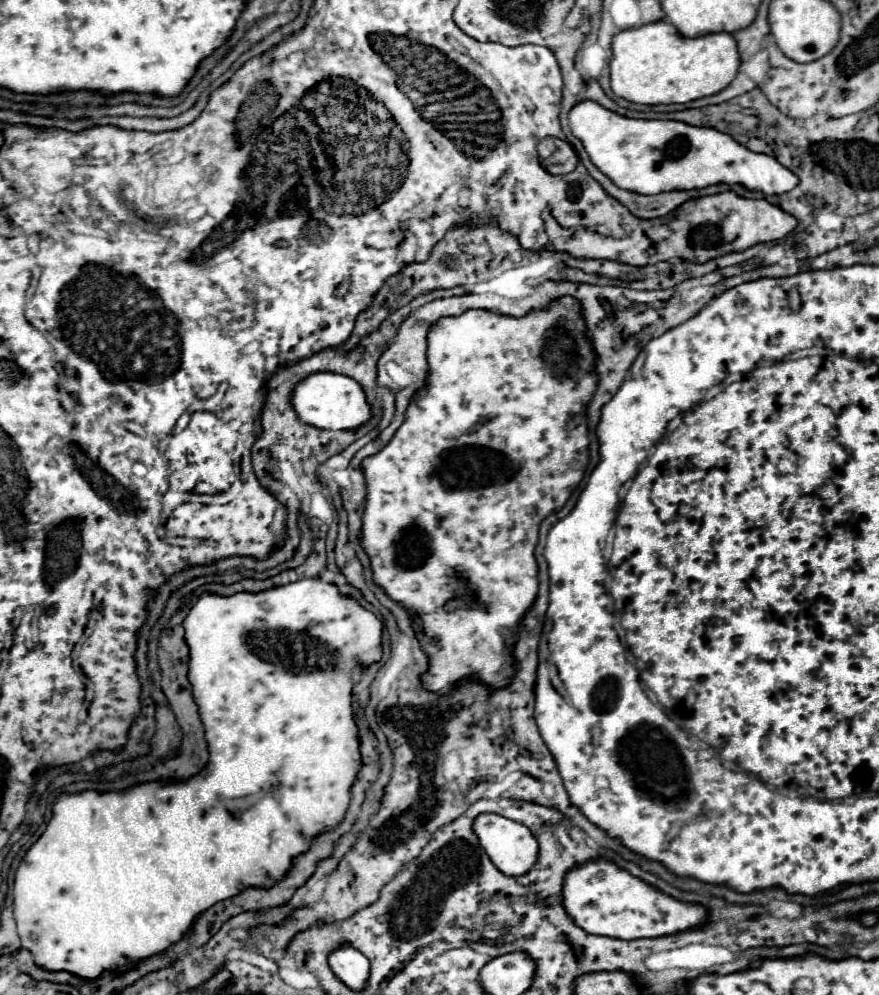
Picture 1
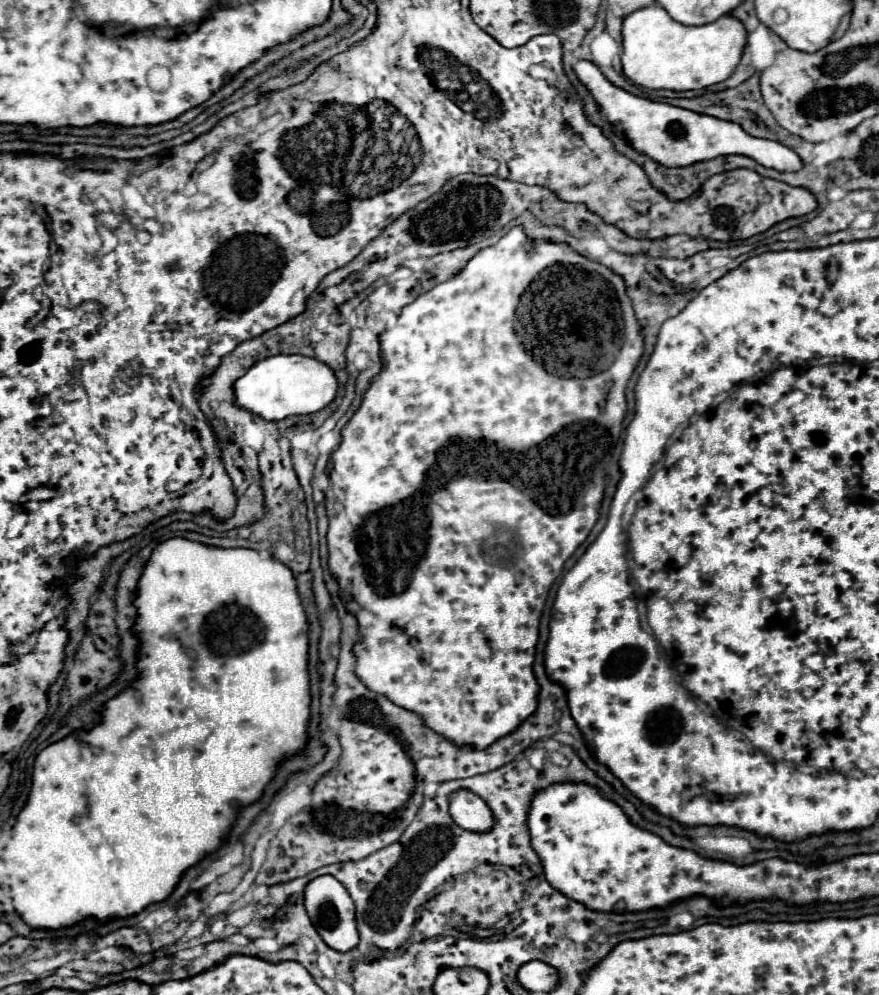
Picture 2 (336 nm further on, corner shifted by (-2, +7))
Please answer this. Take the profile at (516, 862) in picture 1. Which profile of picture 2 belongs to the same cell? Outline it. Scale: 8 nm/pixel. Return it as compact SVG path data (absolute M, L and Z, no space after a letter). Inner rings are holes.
M459 790L451 796L449 814L463 830L469 832L489 832L495 826L495 818L491 808L473 792Z

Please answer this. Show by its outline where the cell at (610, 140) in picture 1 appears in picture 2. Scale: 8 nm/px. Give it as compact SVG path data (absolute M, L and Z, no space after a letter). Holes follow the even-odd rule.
M579 60L573 64L573 72L577 74L579 82L589 90L593 100L597 102L601 114L607 118L607 122L613 126L613 130L639 152L649 156L661 166L669 168L681 168L681 166L691 166L695 162L705 162L713 160L717 156L729 156L729 154L741 154L747 158L753 158L765 168L773 168L777 172L799 172L803 168L801 158L787 146L765 140L765 138L755 138L745 134L741 126L735 122L719 120L713 116L697 114L691 110L683 110L665 102L651 102L647 98L633 96L617 86L613 86L601 70L587 60Z

